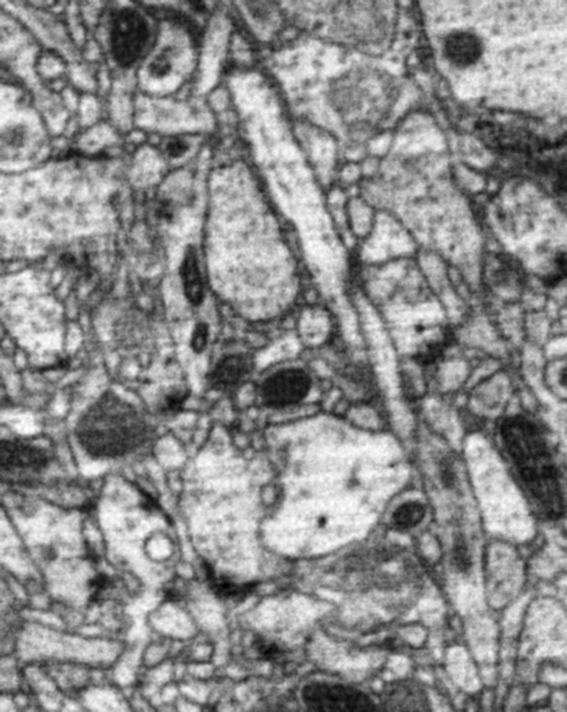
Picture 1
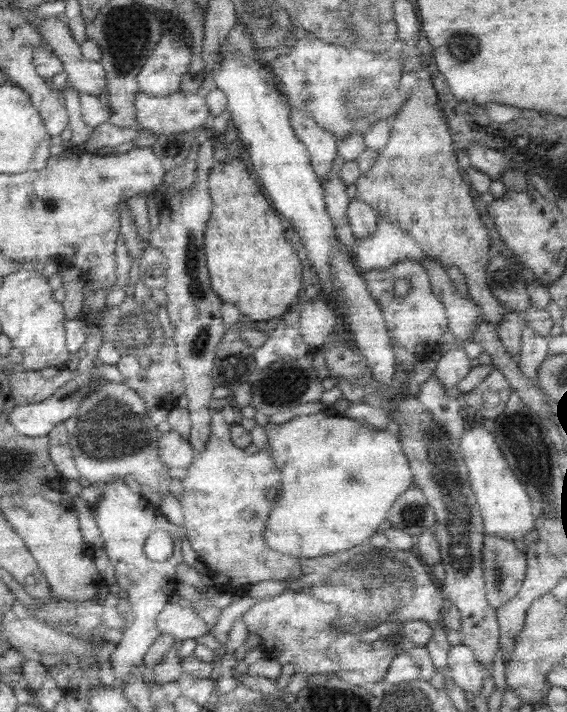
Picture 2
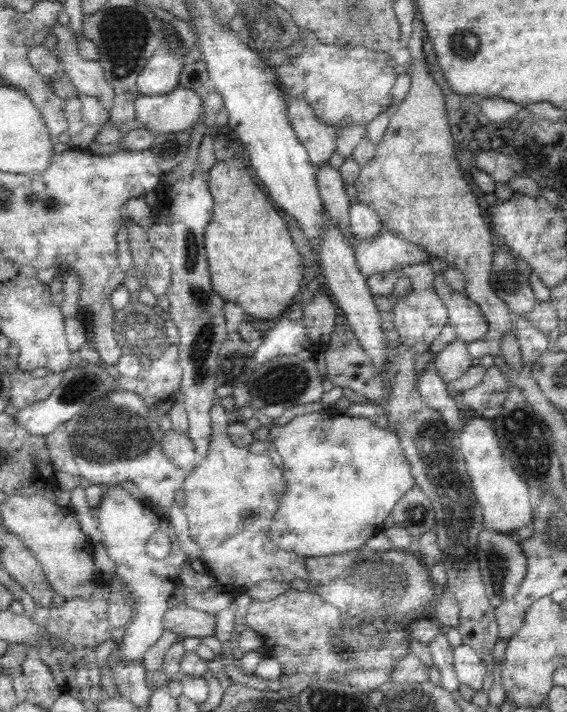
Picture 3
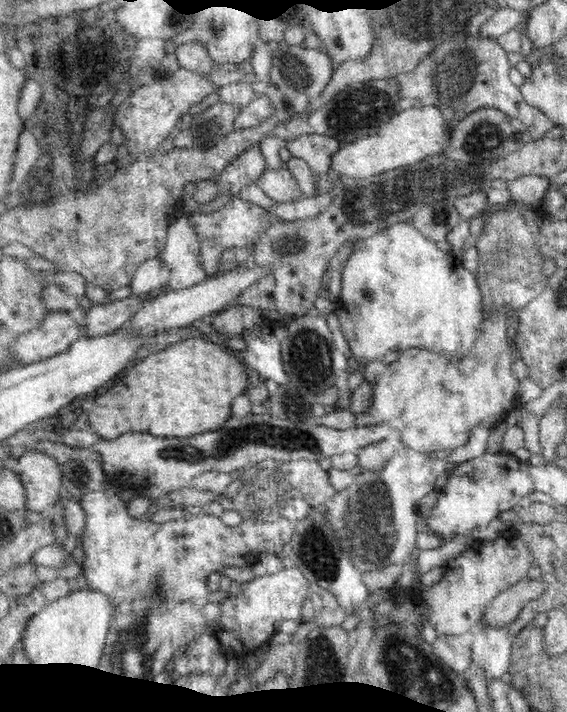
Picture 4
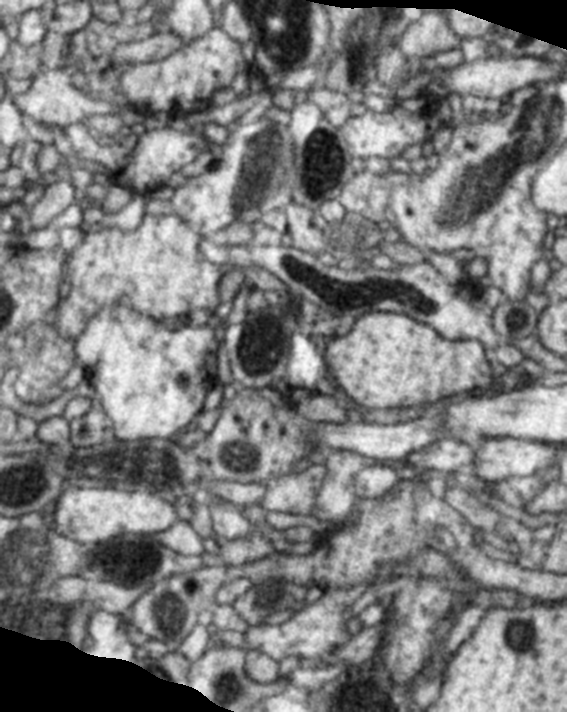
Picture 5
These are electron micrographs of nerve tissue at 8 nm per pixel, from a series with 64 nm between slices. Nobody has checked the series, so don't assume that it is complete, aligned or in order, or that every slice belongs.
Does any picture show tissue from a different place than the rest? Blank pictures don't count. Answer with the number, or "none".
none

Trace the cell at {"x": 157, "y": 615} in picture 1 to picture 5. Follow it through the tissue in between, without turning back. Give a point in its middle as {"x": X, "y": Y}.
{"x": 55, "y": 197}

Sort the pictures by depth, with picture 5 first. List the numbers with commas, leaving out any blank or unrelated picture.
5, 4, 3, 2, 1

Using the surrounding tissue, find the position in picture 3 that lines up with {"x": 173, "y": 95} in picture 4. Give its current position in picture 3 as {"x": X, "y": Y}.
{"x": 547, "y": 252}

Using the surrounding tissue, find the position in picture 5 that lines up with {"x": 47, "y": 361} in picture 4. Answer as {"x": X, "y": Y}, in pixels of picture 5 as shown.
{"x": 506, "y": 438}

